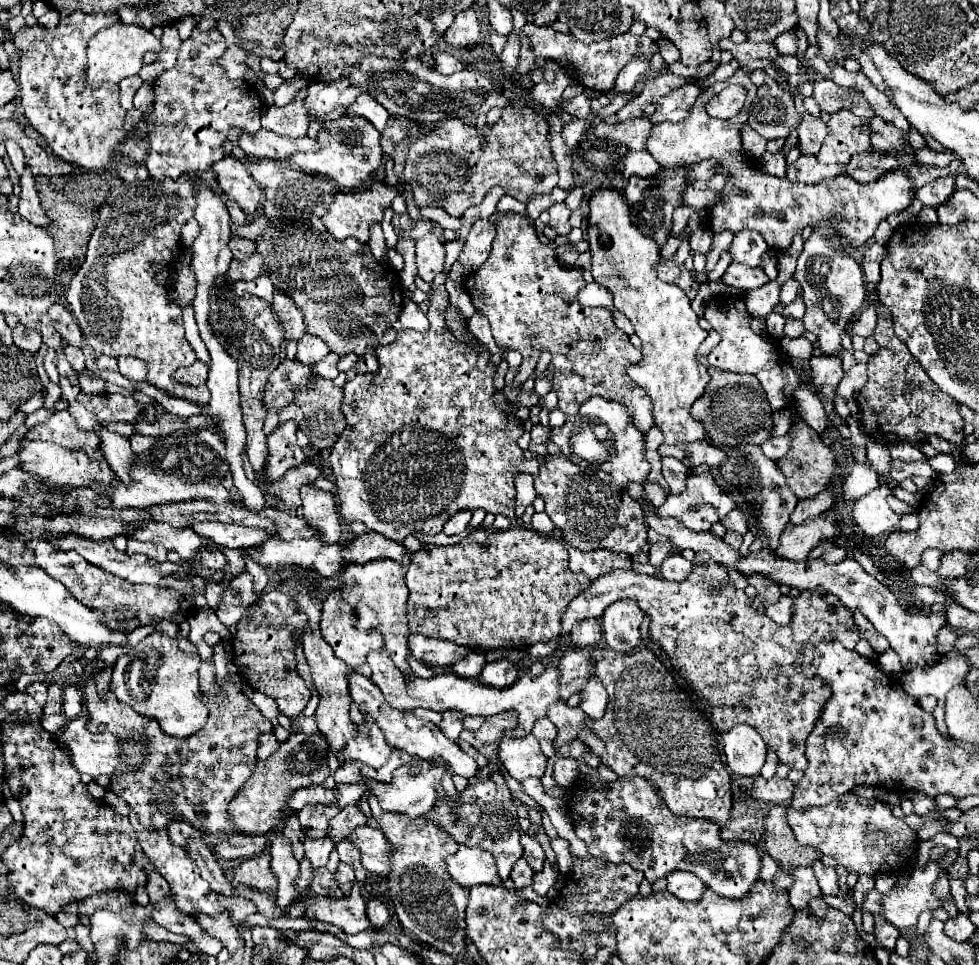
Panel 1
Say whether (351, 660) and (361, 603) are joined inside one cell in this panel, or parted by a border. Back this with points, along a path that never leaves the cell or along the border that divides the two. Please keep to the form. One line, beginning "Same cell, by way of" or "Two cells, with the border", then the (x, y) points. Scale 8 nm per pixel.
Two cells, with the border (343, 599), (345, 604), (348, 604), (349, 608), (352, 608), (355, 613), (356, 622), (354, 627), (357, 630), (376, 631)

